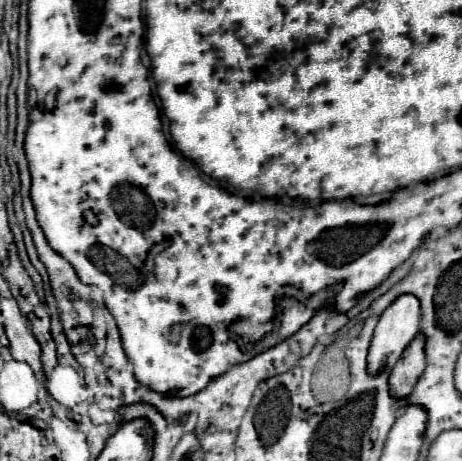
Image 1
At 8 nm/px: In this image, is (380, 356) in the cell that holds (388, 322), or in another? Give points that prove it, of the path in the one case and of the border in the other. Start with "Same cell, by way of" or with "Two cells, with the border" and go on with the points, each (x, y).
Same cell, by way of (383, 339)

